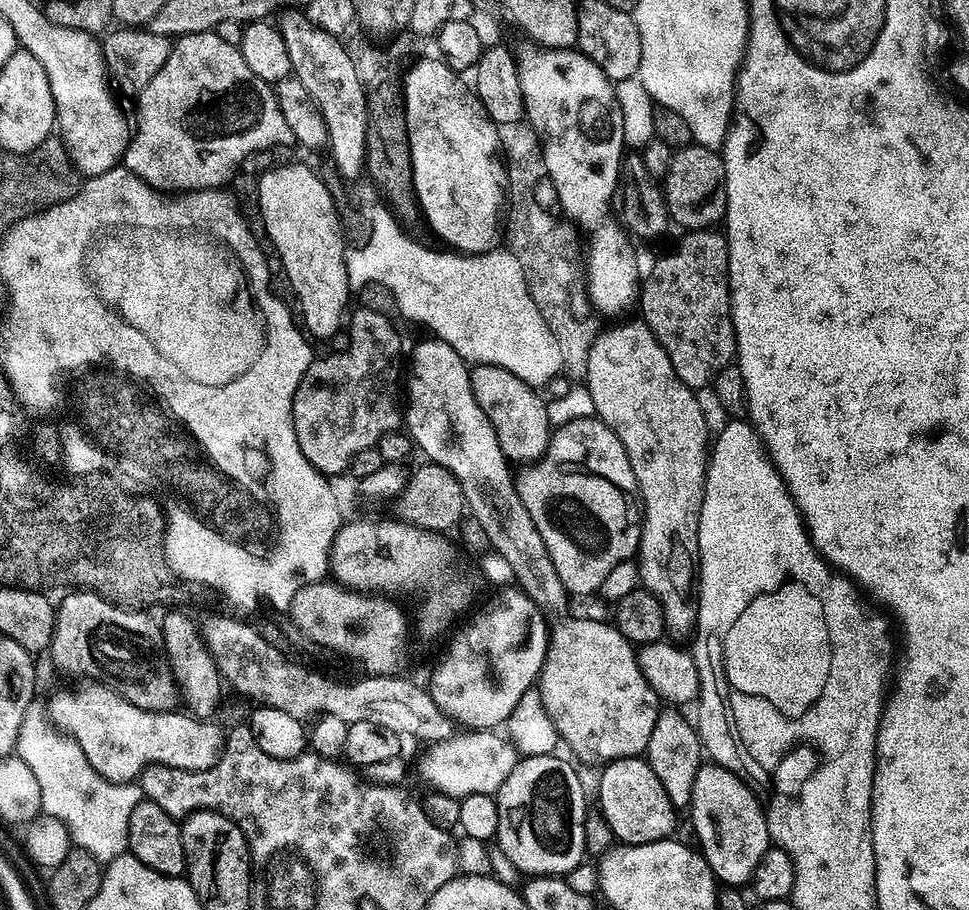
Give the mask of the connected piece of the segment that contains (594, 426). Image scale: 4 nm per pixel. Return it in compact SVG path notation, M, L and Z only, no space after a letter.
M598 418L571 421L551 433L548 451L542 461L525 467L521 472L524 473L516 476L516 489L524 504L534 506L538 534L542 534L542 542L546 542L546 550L550 550L561 589L576 596L599 593L610 570L614 570L618 562L633 559L640 547L642 501L634 470L630 470L630 458L626 458L618 434Z

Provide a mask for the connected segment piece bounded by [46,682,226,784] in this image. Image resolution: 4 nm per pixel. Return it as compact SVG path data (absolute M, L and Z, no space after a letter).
M107 683L77 684L77 688L60 688L49 698L46 716L63 735L82 746L86 762L102 778L115 784L130 784L152 764L193 772L218 762L226 736L211 719L197 718L184 710L147 712L118 695L115 687Z

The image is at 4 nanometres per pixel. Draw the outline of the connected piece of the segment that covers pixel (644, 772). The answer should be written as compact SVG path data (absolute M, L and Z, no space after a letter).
M640 756L609 760L600 772L600 805L598 811L620 844L649 844L673 835L678 823L677 809L672 807L666 790Z

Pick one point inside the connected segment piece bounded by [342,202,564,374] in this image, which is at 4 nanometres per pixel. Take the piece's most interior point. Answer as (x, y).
(479, 303)

